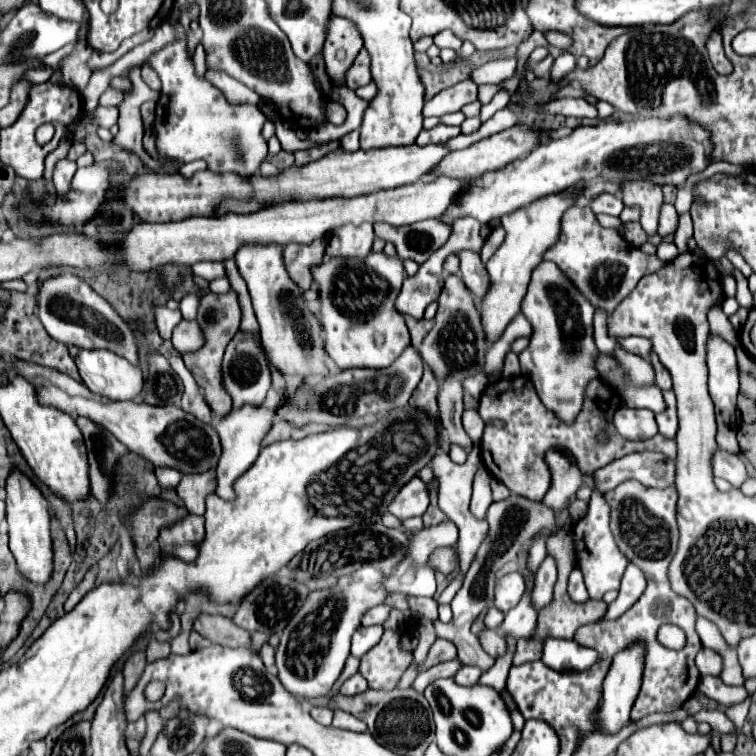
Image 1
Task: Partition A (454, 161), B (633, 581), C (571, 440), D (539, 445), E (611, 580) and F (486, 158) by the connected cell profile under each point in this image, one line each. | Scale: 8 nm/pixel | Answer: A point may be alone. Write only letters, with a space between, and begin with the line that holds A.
A F
B
C D
E

